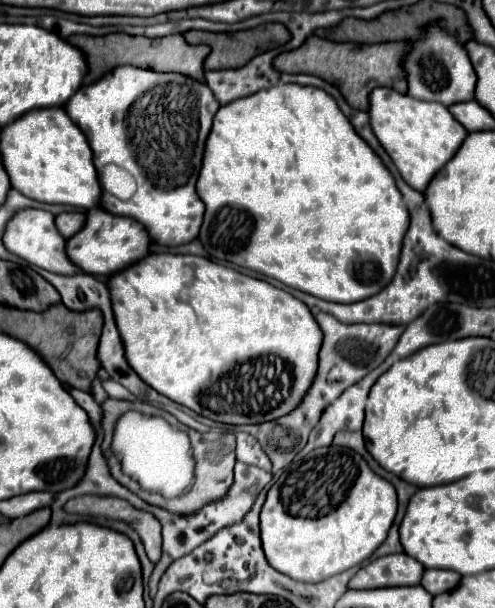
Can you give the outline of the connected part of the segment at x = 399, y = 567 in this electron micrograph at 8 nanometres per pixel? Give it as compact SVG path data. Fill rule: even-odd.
M390 554L372 560L350 580L348 588L384 588L384 586L416 586L424 576L424 566L408 554Z

